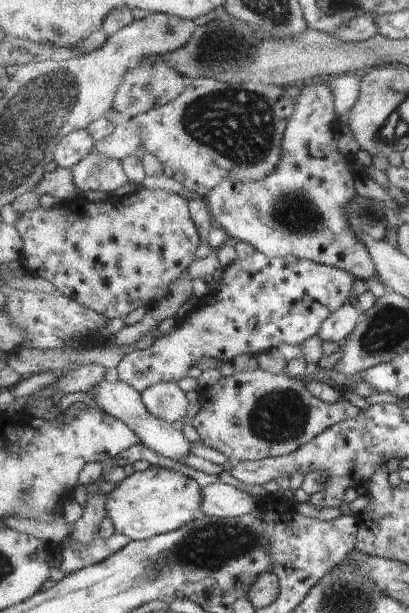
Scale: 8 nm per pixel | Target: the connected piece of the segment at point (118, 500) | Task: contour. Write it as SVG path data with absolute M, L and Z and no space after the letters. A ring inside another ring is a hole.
M155 465L144 471L135 471L117 483L117 487L106 495L107 516L113 520L116 532L124 534L131 541L147 540L179 530L185 524L206 515L201 506L203 489L197 480L177 470Z

